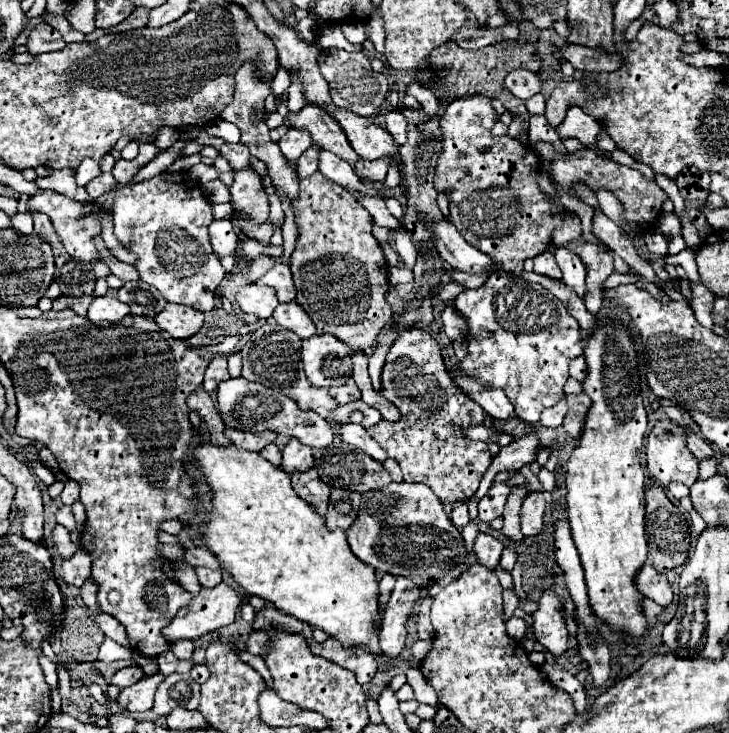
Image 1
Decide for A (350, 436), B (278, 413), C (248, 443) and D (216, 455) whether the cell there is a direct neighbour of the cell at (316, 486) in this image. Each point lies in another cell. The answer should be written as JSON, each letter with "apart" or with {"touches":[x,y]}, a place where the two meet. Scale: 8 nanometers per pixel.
{"A":"apart","B":"apart","C":"apart","D":{"touches":[304,500]}}

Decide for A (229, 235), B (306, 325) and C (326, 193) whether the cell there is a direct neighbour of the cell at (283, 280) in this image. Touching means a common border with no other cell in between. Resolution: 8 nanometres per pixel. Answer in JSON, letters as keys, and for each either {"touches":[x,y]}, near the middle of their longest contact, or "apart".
{"A":"apart","B":{"touches":[287,302]},"C":{"touches":[293,281]}}

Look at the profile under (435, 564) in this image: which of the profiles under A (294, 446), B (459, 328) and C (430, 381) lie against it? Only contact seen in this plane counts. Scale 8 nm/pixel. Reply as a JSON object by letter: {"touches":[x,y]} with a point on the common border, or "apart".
{"A":"apart","B":"apart","C":{"touches":[428,486]}}

